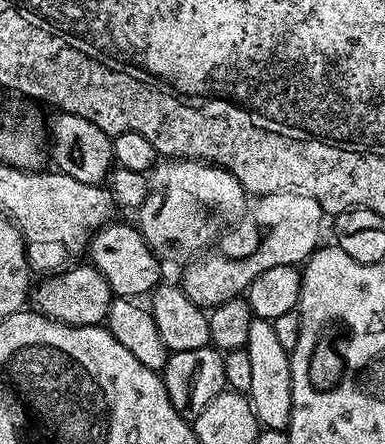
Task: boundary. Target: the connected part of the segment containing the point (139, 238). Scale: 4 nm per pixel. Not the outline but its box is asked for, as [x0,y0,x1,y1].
[87,220,162,299]

